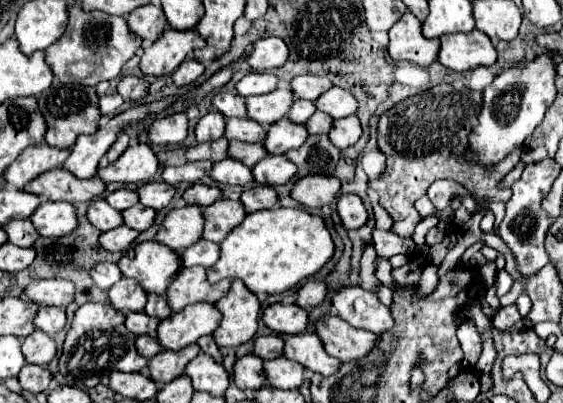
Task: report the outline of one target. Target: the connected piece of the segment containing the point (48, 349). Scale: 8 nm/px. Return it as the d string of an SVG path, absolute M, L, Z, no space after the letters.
M35 329L23 339L23 355L27 363L47 365L57 355L57 343L47 333Z

